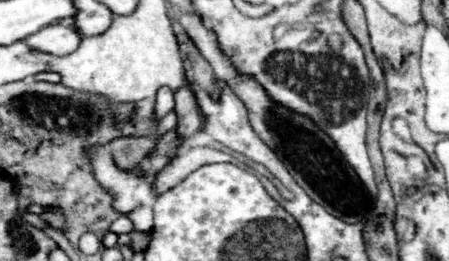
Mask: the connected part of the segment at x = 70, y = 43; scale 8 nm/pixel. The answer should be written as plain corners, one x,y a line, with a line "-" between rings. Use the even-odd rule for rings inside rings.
52,24
52,26
46,26
40,32
32,34
26,42
34,50
42,50
42,52
48,52
48,54
54,54
54,56
66,56
66,54
72,54
78,48
80,34
72,28

